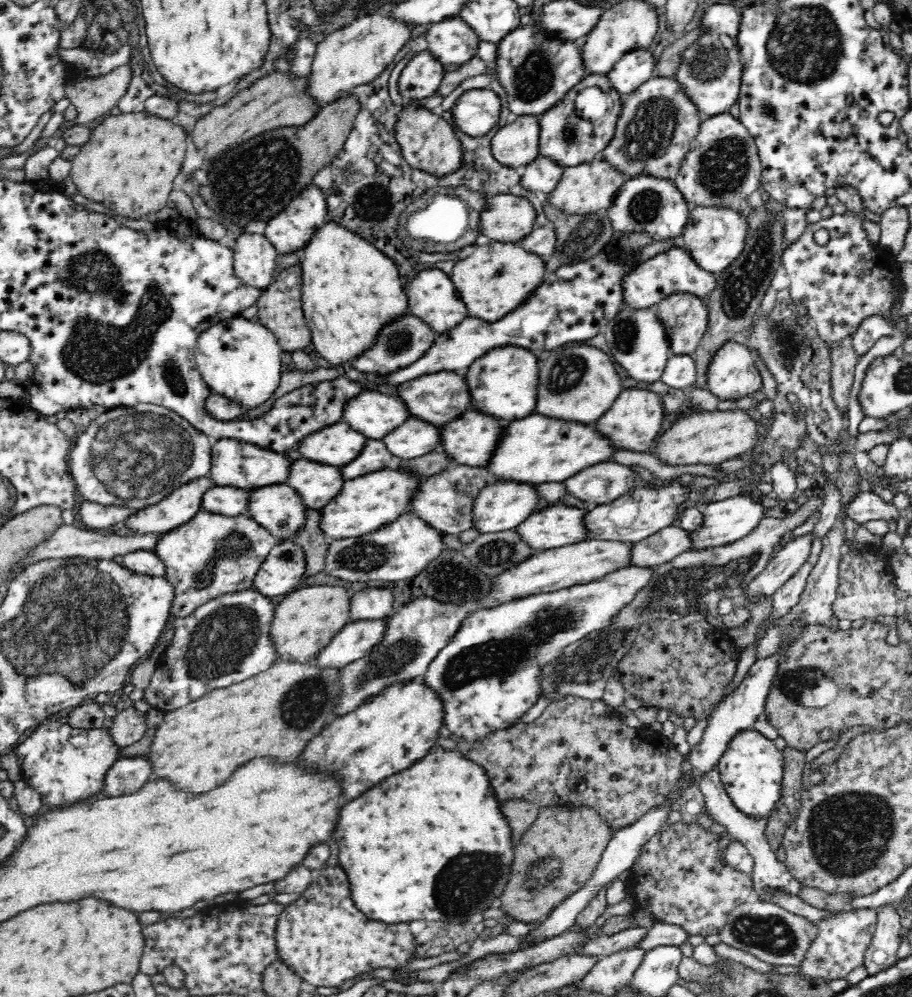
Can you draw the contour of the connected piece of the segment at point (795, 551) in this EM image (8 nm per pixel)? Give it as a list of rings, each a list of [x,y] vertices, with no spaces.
[[[813,530],[780,545],[764,568],[764,572],[746,588],[743,597],[752,597],[753,600],[756,600],[762,595],[769,597],[773,592],[776,592],[808,562],[814,540],[816,537],[814,537]]]

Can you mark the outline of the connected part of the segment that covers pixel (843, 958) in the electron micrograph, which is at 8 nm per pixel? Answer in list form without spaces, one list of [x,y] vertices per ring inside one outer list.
[[[856,909],[848,913],[834,912],[830,920],[816,922],[818,925],[816,940],[812,940],[806,960],[798,966],[800,972],[797,974],[830,981],[845,978],[854,968],[864,963],[866,951],[876,932],[876,922],[877,910],[874,909]]]

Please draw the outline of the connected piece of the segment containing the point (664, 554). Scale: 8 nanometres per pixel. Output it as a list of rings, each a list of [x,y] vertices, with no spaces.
[[[674,524],[635,543],[630,565],[654,567],[670,562],[672,558],[691,551],[694,548],[692,542],[692,531],[683,529],[680,524]]]

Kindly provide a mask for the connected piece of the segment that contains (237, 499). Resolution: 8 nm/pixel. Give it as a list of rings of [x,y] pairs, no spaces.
[[[214,486],[204,494],[202,508],[216,514],[230,516],[248,515],[251,489],[235,486]]]

